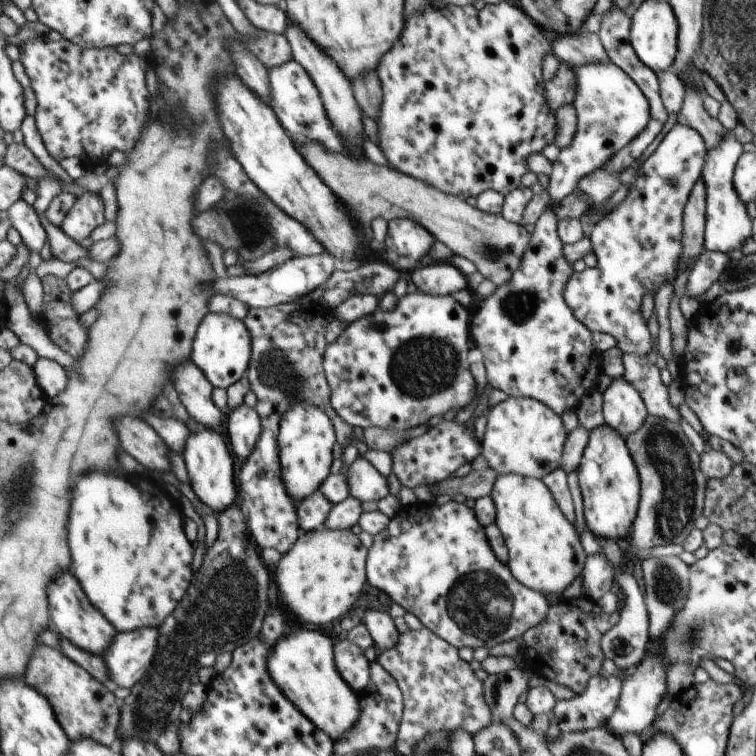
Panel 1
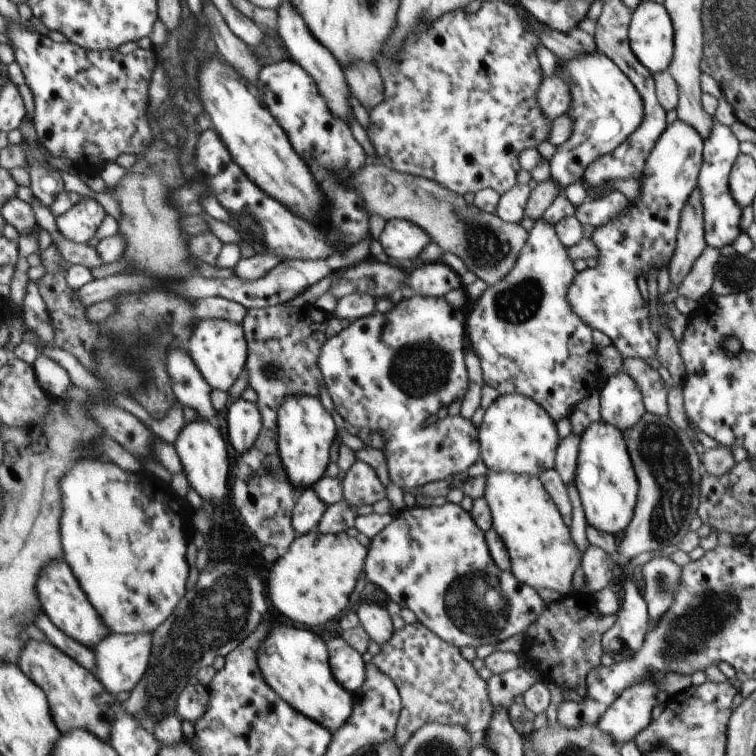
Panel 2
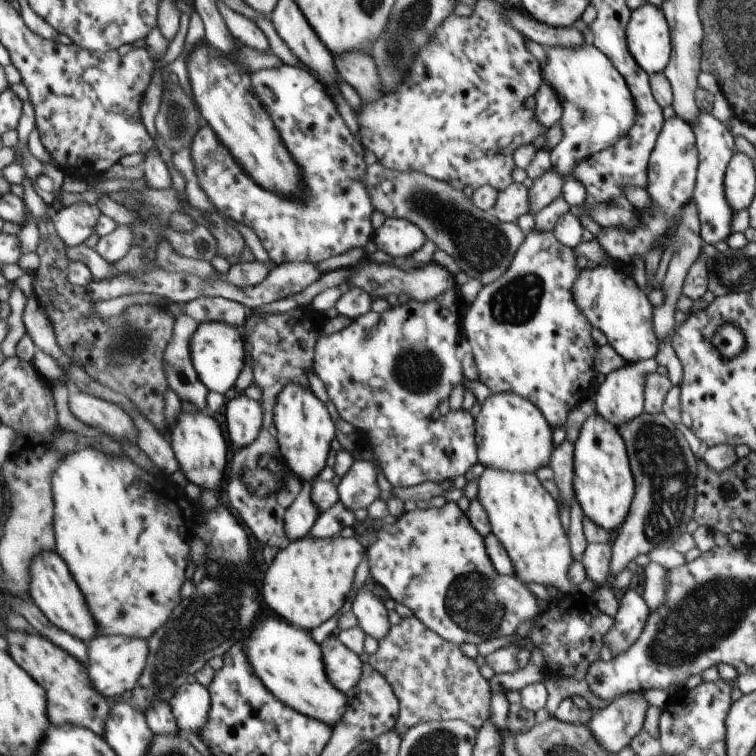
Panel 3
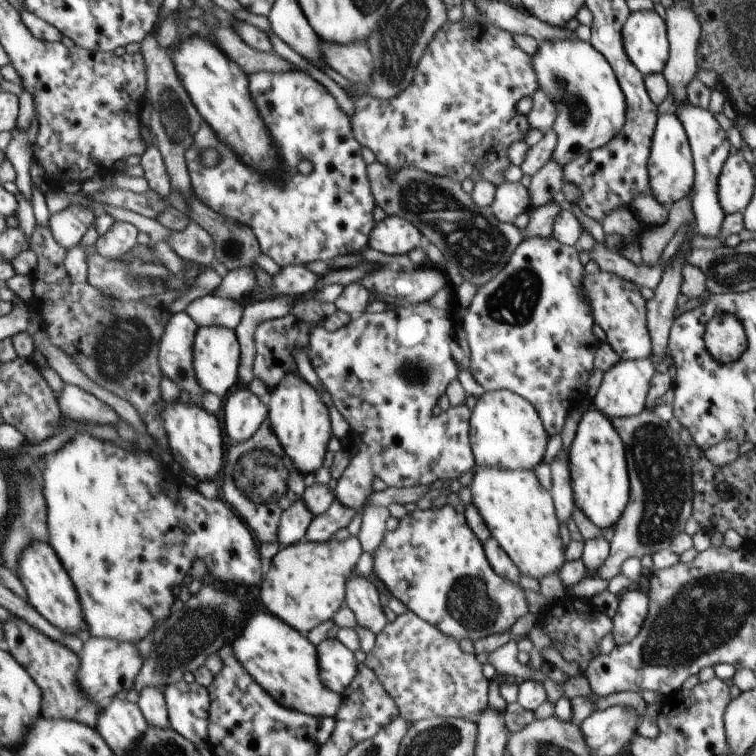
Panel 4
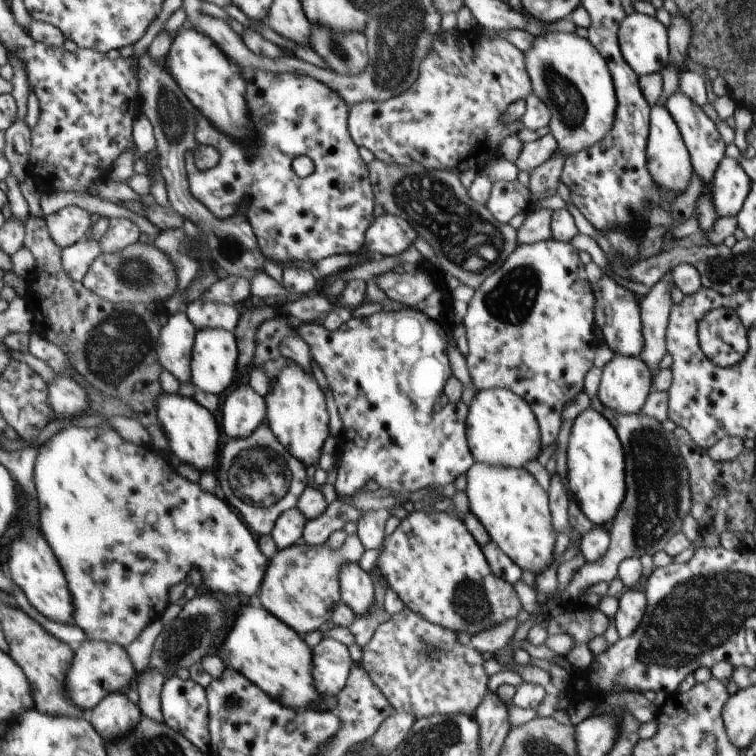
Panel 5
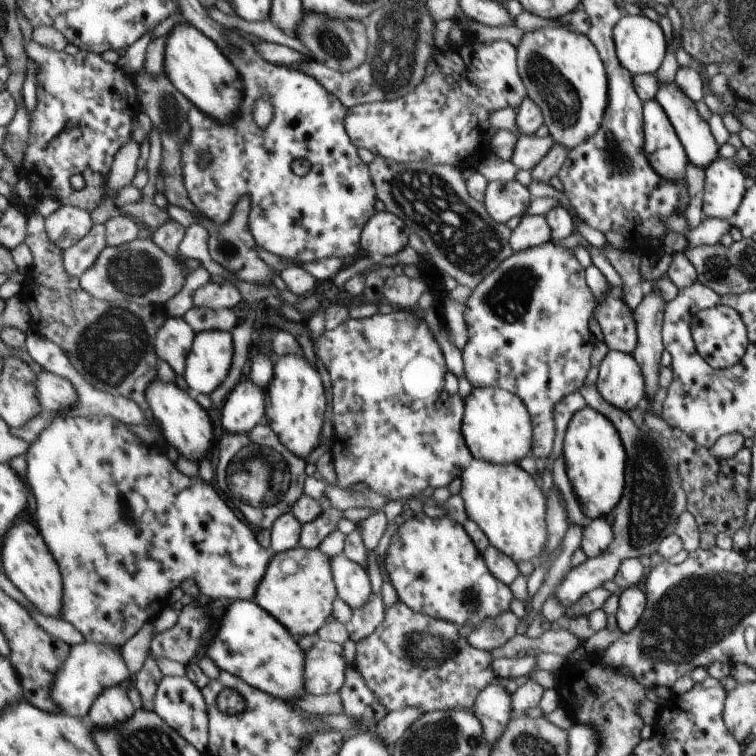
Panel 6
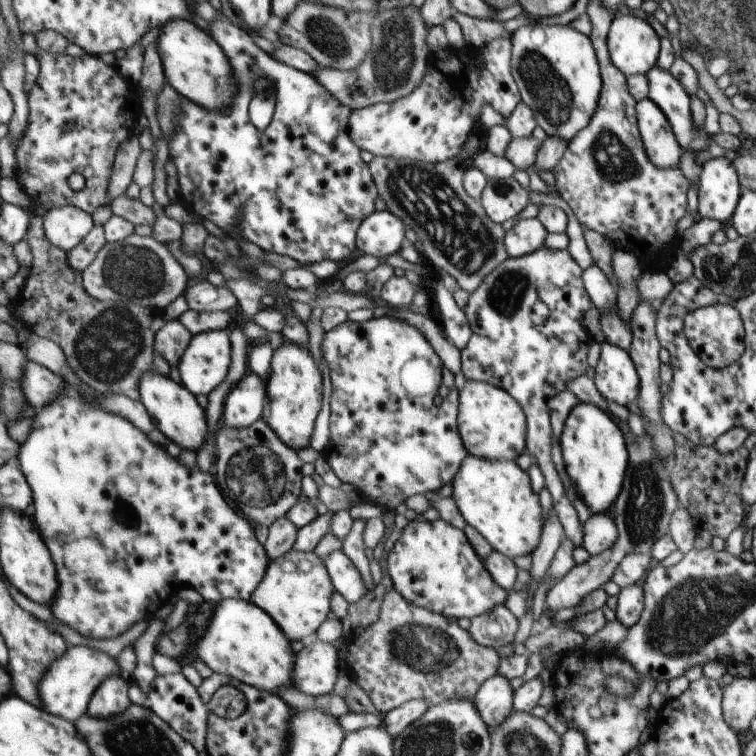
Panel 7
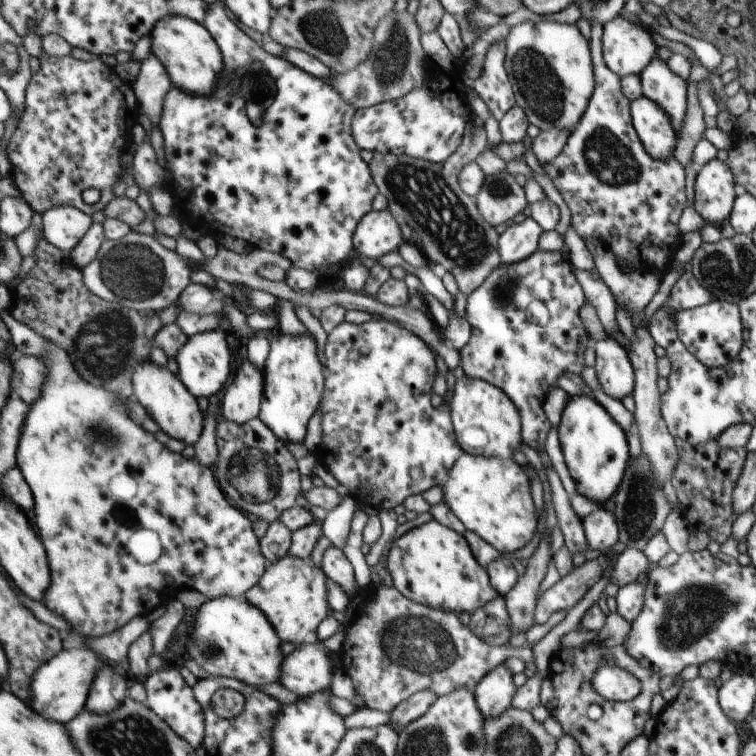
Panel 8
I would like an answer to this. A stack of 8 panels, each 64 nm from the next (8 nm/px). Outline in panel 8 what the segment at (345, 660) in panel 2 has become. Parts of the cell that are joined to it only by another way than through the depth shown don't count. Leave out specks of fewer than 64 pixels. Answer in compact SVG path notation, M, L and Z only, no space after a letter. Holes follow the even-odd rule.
M306 643L286 656L282 662L279 682L284 688L296 694L297 697L306 697L314 692L330 689L330 678L332 678L332 664L328 660L327 653L330 651L324 650L320 643Z

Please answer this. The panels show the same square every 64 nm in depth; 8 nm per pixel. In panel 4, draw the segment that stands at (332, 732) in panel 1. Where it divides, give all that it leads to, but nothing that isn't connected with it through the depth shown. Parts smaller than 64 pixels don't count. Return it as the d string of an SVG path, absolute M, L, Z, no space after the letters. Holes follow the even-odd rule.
M269 610L252 614L246 632L230 646L231 652L250 670L250 674L279 703L318 718L335 718L342 706L342 696L326 687L321 678L321 662L316 646L312 646L301 631L282 622Z

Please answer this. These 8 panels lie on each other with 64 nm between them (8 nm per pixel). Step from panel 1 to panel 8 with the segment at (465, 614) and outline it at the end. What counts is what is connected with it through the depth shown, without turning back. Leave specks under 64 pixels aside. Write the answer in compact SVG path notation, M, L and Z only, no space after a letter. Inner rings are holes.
M434 520L412 528L395 540L388 552L386 566L394 587L405 598L437 610L474 613L499 595L468 544L464 536Z

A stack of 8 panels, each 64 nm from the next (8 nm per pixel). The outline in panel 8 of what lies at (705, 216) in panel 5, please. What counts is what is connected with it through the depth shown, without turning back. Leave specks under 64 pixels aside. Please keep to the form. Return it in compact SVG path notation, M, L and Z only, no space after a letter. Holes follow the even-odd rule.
M658 54L638 76L643 96L656 102L670 116L674 131L678 131L686 113L686 80L674 74Z

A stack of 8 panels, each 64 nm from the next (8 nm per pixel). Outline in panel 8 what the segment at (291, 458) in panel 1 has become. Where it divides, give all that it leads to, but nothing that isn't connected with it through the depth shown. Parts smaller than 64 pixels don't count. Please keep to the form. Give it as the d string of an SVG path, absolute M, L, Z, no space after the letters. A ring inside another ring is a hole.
M279 332L270 338L270 357L265 365L265 401L262 404L261 420L270 431L284 443L302 443L306 424L316 412L324 387L324 368L318 358L314 336L307 332L290 336Z

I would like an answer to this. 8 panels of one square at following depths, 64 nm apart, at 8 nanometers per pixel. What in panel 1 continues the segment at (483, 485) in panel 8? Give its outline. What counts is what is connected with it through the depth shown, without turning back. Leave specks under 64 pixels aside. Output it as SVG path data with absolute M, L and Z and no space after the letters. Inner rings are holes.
M498 474L496 480L494 480L494 488L489 495L492 496L492 502L496 506L497 517L495 523L504 537L508 551L507 566L514 578L520 584L524 584L532 590L538 590L542 594L564 592L572 584L572 580L582 572L586 552L584 552L576 532L574 532L574 526L568 524L566 516L562 514L562 510L556 504L546 484L542 482L542 479L519 474Z

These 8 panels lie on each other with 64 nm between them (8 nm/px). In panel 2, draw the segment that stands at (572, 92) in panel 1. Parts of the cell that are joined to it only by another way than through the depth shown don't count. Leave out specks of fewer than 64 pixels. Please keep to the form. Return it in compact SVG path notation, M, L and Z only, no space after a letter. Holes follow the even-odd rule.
M558 74L545 78L538 93L538 106L542 108L548 120L556 120L560 114L567 112L571 102L570 88L564 78L560 78Z

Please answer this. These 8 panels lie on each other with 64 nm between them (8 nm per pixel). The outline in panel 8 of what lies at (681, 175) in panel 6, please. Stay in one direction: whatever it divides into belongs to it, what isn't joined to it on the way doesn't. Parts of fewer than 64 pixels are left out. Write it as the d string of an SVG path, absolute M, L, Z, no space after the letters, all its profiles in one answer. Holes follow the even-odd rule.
M642 96L630 102L633 128L641 142L656 159L673 155L676 134L670 116L656 103Z

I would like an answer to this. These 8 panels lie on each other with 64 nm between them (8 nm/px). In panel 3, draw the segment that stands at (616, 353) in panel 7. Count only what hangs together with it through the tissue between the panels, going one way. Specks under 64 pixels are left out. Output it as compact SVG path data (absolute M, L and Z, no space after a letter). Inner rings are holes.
M647 358L638 362L625 363L622 368L605 375L602 386L598 388L598 394L595 394L597 414L613 423L614 426L626 424L640 417L645 412L646 378L656 372L658 366L655 358Z

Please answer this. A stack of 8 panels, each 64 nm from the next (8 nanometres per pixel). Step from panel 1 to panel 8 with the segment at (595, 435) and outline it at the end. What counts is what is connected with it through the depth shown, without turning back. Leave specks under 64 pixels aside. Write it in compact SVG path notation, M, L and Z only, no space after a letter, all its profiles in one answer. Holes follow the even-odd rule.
M586 394L569 396L559 421L557 434L561 452L577 493L602 507L617 492L628 468L630 456L627 436L612 416Z

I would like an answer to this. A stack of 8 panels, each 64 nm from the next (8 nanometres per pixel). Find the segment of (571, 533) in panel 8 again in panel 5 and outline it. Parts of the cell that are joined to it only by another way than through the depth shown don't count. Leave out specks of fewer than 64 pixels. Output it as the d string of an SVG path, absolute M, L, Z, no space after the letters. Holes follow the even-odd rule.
M552 238L517 246L512 256L475 289L475 296L470 299L466 315L461 319L467 332L465 361L472 384L478 391L508 389L525 398L541 427L542 449L556 442L562 424L562 406L582 392L584 376L592 368L592 358L602 342L592 332L596 307L584 266L577 247L570 243Z

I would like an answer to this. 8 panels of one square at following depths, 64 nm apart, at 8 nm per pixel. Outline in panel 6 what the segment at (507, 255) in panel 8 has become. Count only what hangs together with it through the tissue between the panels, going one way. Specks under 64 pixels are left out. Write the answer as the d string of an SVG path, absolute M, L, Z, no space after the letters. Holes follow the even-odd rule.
M546 214L524 215L510 236L510 246L518 253L552 240L552 231L546 222Z

